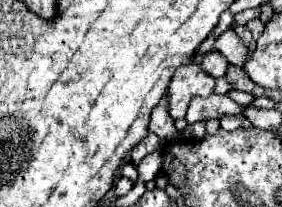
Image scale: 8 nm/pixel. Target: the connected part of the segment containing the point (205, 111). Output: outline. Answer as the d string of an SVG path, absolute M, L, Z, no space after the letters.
M212 94L208 98L196 98L190 100L186 120L198 122L198 120L208 120L208 118L220 118L222 114L242 114L242 106L238 106L232 98L228 96L218 96Z

